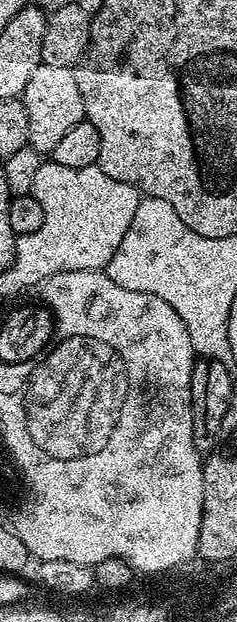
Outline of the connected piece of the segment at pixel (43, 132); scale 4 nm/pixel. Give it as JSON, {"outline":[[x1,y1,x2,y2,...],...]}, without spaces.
{"outline":[[40,63,37,69,33,69,33,77,29,77,21,98,25,105,25,113,29,113,29,137,27,142,34,151,39,152,40,156,50,156,51,151,57,149,58,143,65,138,65,133,69,133,69,129,73,129,73,125,84,122,81,89,77,89,77,77,70,67]]}

